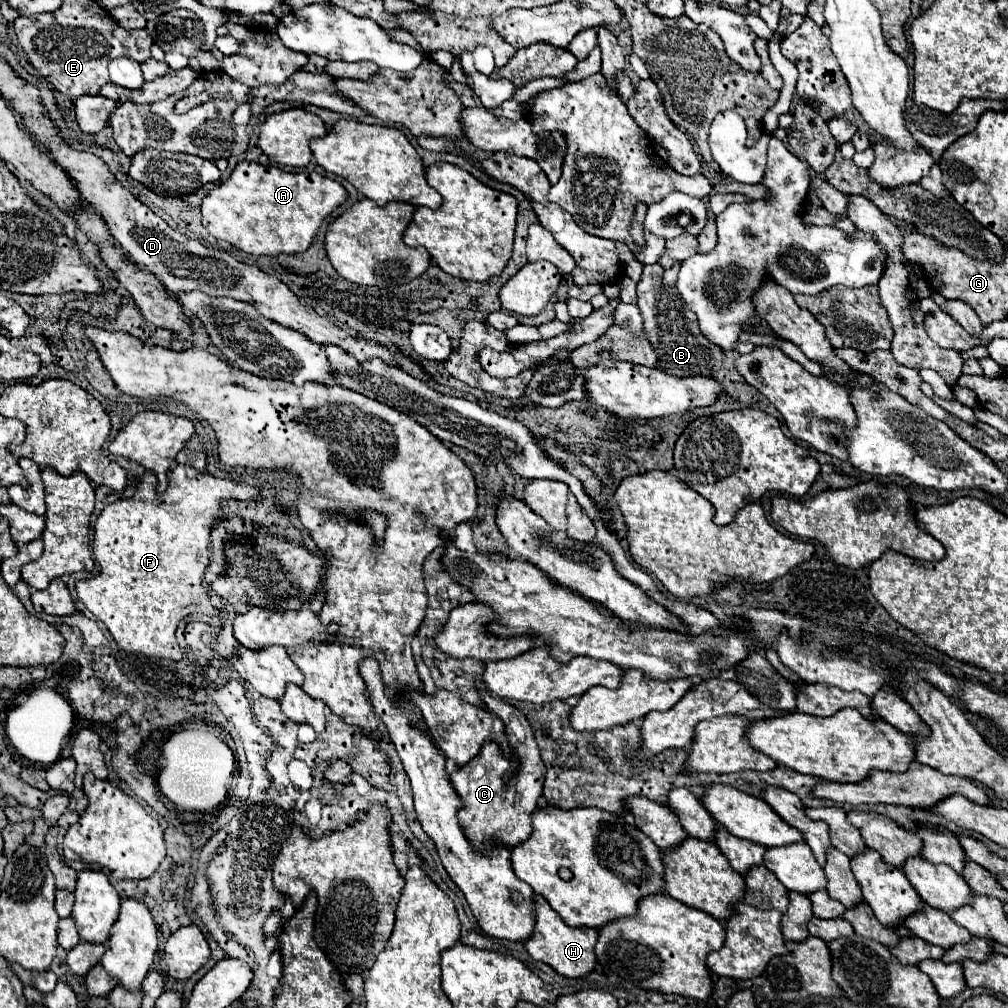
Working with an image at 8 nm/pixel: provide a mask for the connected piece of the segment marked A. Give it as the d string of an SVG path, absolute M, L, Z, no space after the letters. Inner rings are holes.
M240 162L230 178L202 200L202 224L218 240L256 254L278 256L308 250L324 220L348 198L344 186L318 172L284 172L278 166Z

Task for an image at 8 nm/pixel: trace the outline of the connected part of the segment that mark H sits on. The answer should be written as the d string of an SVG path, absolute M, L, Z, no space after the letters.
M536 896L536 926L530 942L526 940L526 950L534 960L540 960L548 966L552 966L558 974L566 978L582 978L588 976L594 966L596 966L596 946L598 940L598 930L594 928L570 928L552 908L550 904L542 898Z

